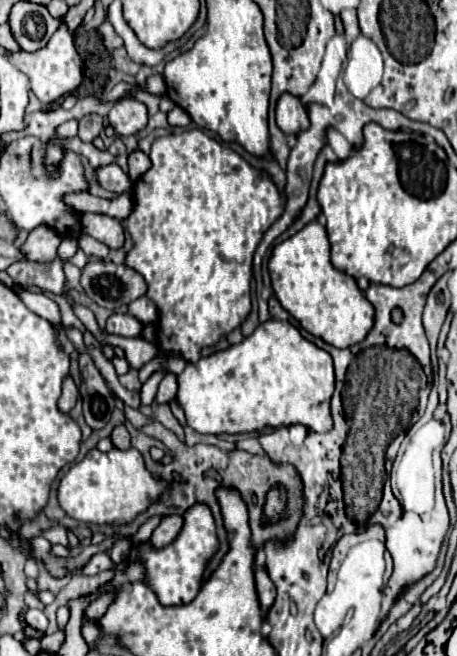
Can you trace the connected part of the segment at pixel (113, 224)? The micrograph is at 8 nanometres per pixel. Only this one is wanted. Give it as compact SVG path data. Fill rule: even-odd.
M84 213L82 231L86 235L92 235L94 239L106 243L110 249L120 249L124 245L124 229L122 229L120 221L108 217L108 215Z

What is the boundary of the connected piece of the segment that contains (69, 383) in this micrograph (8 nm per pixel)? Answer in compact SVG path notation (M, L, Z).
M68 377L66 383L62 385L62 395L60 395L60 401L58 401L58 409L62 413L70 413L72 407L76 405L76 399L78 399L78 387L74 385L74 381Z

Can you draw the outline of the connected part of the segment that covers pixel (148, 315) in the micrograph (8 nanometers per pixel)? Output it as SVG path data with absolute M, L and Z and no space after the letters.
M142 297L142 299L136 299L134 303L128 305L128 313L132 317L136 317L140 323L152 323L158 319L158 307L154 305L152 299L148 297Z

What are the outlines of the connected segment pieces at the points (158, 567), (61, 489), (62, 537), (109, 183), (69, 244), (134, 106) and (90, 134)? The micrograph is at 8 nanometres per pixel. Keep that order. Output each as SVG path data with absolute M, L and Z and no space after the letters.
M196 503L184 513L184 527L170 545L154 549L150 543L140 543L130 549L128 561L142 561L146 571L146 585L156 593L162 605L186 605L198 595L206 563L218 551L218 547L220 541L214 515L206 503Z
M90 449L86 457L74 463L58 485L58 503L76 521L84 523L130 523L138 513L142 513L152 499L160 497L166 489L164 481L156 481L144 461L140 451L136 449L112 449L102 453L98 449Z
M54 525L50 529L42 531L42 537L46 537L50 543L62 543L64 547L68 547L68 539L66 539L66 529L62 525Z
M116 163L96 169L96 179L100 181L100 185L102 185L104 189L114 191L114 193L126 193L128 187L132 185L130 177L128 177Z
M64 237L62 243L60 243L60 247L58 247L58 257L60 257L62 263L68 263L68 261L74 257L76 251L78 251L78 243Z
M122 99L122 103L116 103L114 109L108 111L108 119L114 131L126 137L126 135L136 135L146 127L148 113L144 103L136 99Z
M90 113L90 115L84 115L80 119L80 129L78 129L78 137L82 141L92 141L94 137L100 135L102 131L102 123L104 123L104 117L102 115L96 115L96 113Z

